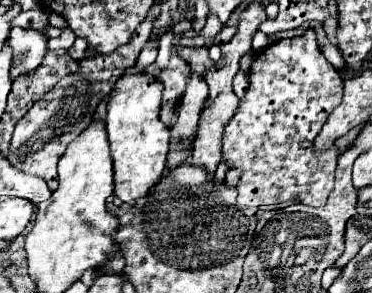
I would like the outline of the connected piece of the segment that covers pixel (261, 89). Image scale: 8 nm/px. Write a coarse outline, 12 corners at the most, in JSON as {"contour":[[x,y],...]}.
{"contour":[[316,34],[258,52],[224,130],[238,208],[322,206],[342,102]]}

